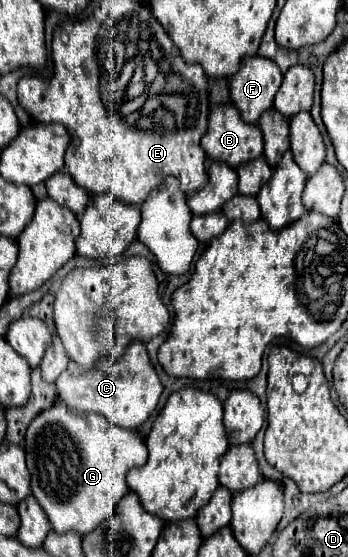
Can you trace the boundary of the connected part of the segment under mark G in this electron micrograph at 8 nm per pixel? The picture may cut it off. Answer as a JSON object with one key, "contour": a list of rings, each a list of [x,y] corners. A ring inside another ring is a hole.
{"contour":[[[56,402],[52,408],[40,412],[40,416],[32,420],[26,432],[26,464],[30,470],[32,494],[44,508],[52,530],[60,534],[74,530],[84,536],[92,532],[100,522],[104,522],[114,512],[120,498],[128,494],[126,472],[144,464],[146,458],[148,450],[144,438],[138,432],[116,428],[116,424],[108,424],[108,420],[104,420],[100,414],[80,414],[66,408],[62,402]]]}

